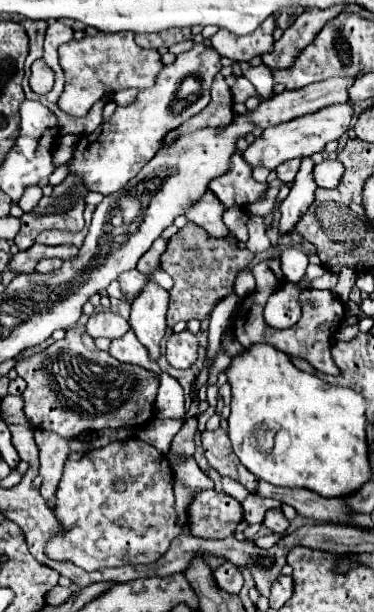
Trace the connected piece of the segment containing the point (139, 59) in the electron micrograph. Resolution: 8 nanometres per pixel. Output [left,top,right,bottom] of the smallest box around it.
[59,32,163,116]

